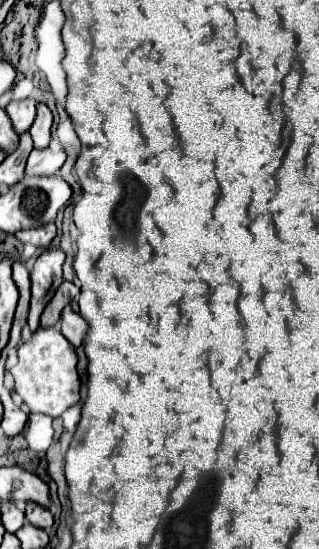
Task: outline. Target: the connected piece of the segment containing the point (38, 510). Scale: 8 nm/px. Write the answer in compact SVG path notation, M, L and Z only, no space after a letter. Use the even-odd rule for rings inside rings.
M26 502L26 520L38 528L44 528L44 530L52 528L52 524L54 524L50 510L36 502Z

